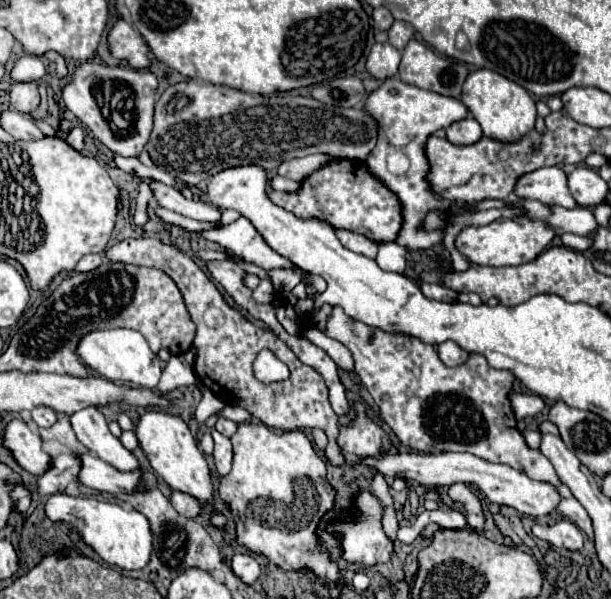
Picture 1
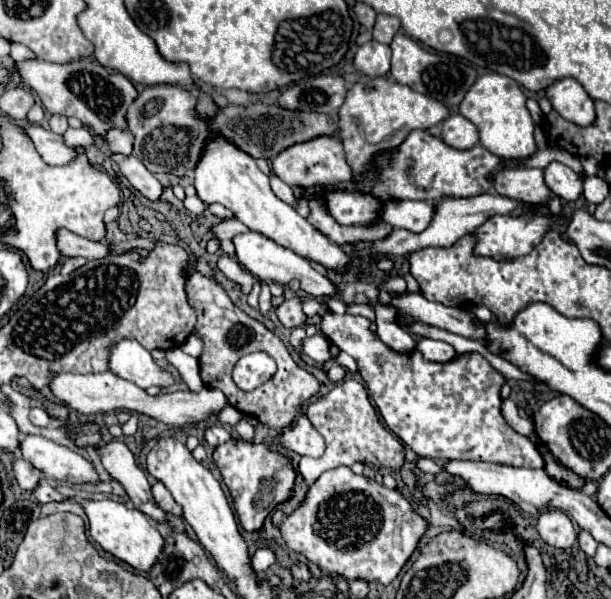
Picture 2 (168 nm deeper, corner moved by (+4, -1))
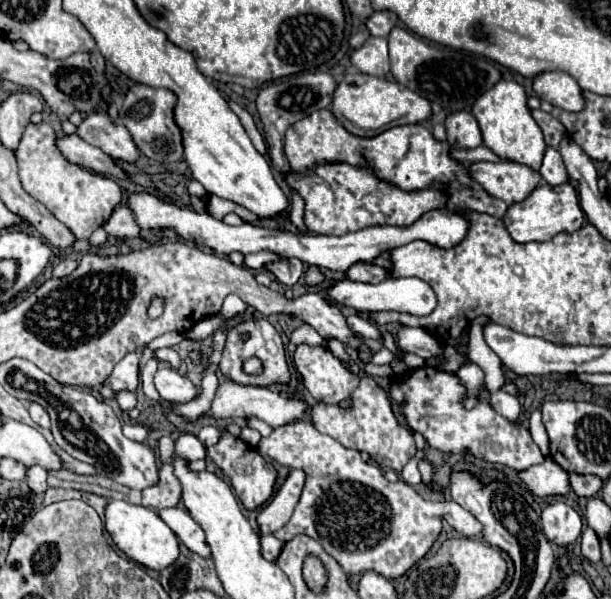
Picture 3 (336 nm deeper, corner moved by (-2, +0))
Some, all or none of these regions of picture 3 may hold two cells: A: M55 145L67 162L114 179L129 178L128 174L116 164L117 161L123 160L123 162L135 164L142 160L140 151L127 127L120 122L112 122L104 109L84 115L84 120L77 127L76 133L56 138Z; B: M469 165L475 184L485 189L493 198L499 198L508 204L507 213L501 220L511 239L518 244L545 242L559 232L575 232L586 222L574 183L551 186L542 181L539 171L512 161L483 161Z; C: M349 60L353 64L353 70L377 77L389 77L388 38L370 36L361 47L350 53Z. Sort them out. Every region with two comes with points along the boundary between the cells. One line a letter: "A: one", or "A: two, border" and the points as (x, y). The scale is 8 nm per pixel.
A: two, border (75, 133), (92, 145), (102, 149), (116, 162)
B: two, border (541, 180), (527, 197), (508, 205)
C: one

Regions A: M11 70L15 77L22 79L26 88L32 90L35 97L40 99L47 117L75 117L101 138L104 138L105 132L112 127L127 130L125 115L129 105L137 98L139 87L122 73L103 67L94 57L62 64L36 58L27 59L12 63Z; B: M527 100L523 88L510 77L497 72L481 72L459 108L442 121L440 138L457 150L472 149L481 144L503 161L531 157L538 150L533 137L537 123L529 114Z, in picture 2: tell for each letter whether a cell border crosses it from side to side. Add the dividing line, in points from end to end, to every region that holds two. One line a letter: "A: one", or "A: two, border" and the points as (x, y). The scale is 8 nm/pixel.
A: one
B: two, border (456, 111), (462, 114), (476, 128), (480, 143)

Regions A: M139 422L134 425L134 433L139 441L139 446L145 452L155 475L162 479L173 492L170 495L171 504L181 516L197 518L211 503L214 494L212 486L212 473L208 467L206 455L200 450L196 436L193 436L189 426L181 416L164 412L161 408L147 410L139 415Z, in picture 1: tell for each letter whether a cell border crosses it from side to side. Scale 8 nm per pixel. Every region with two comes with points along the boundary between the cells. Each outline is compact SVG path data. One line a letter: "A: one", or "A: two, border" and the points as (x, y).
A: two, border (173, 491), (190, 493), (204, 506)

